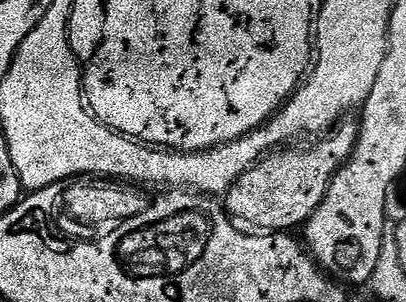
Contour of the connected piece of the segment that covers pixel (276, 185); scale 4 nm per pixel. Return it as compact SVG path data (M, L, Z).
M343 117L325 134L315 138L318 139L315 143L310 143L307 147L290 145L285 149L271 151L259 163L249 167L226 192L224 196L226 214L239 224L250 229L257 229L262 233L290 233L295 230L293 227L301 228L324 201L328 193L328 185L334 179L336 172L350 160L350 155L356 149L358 125L357 118Z

